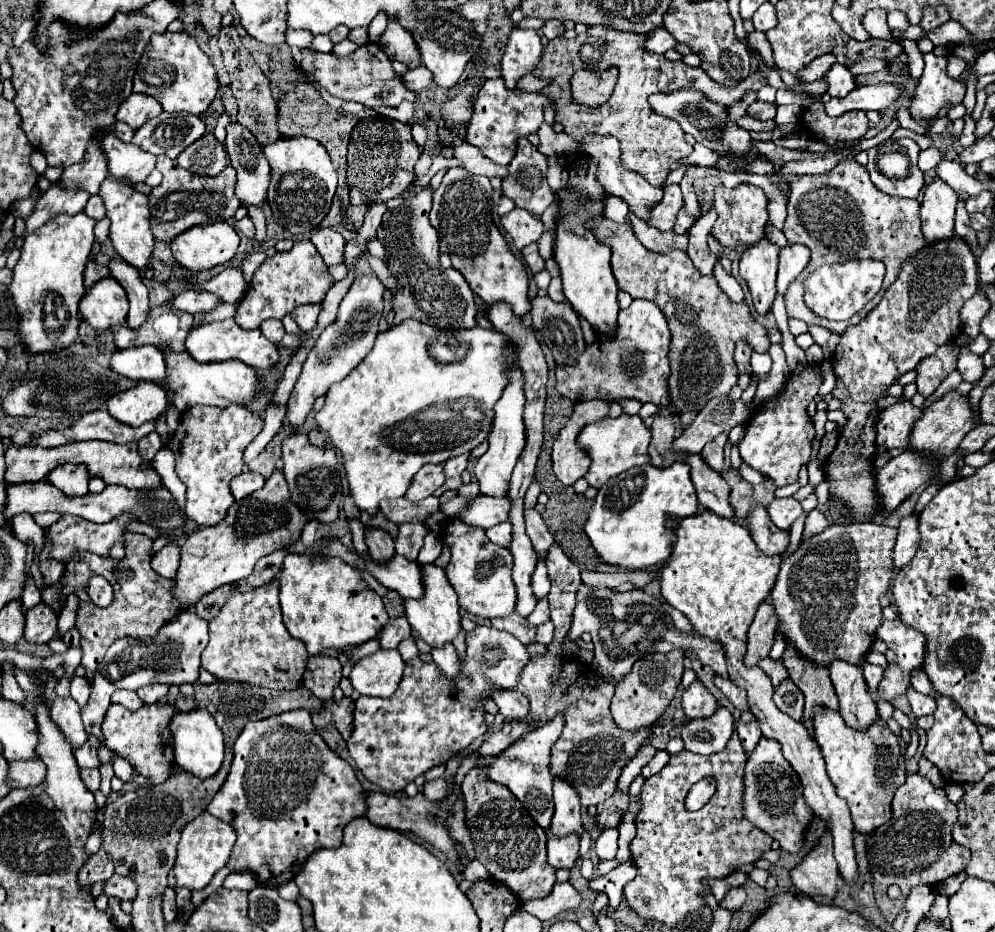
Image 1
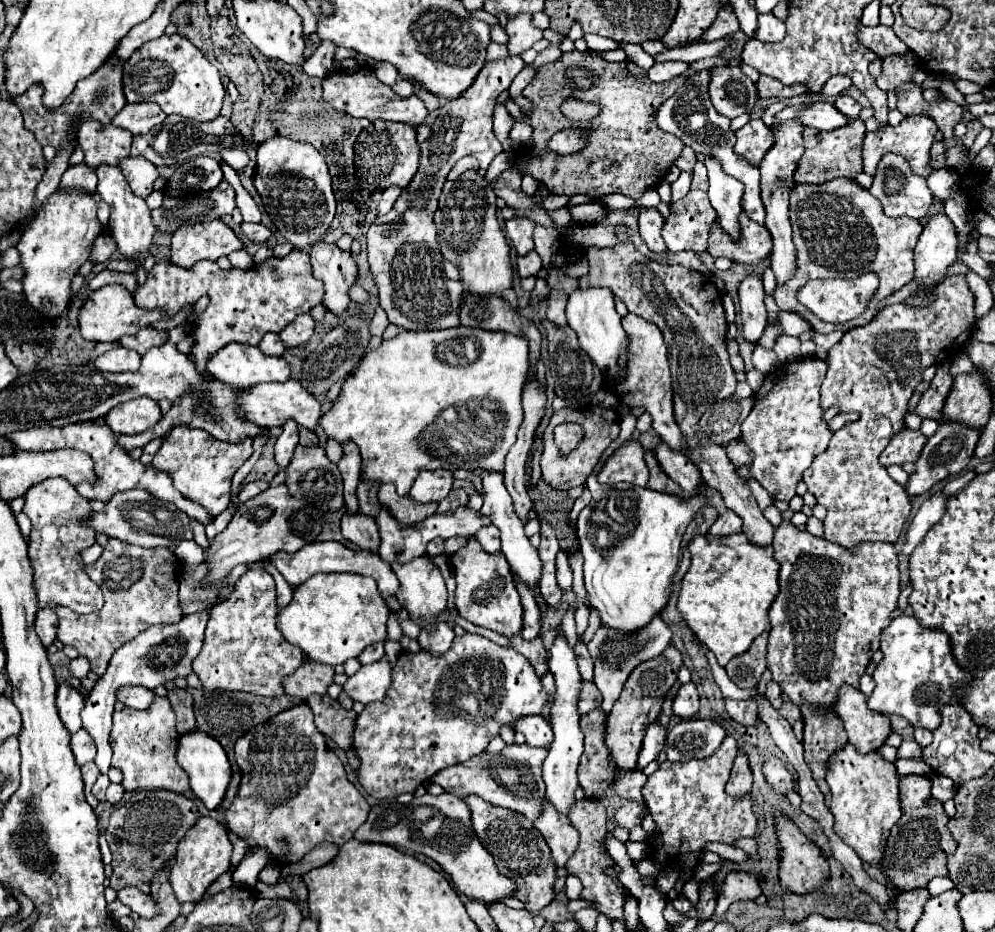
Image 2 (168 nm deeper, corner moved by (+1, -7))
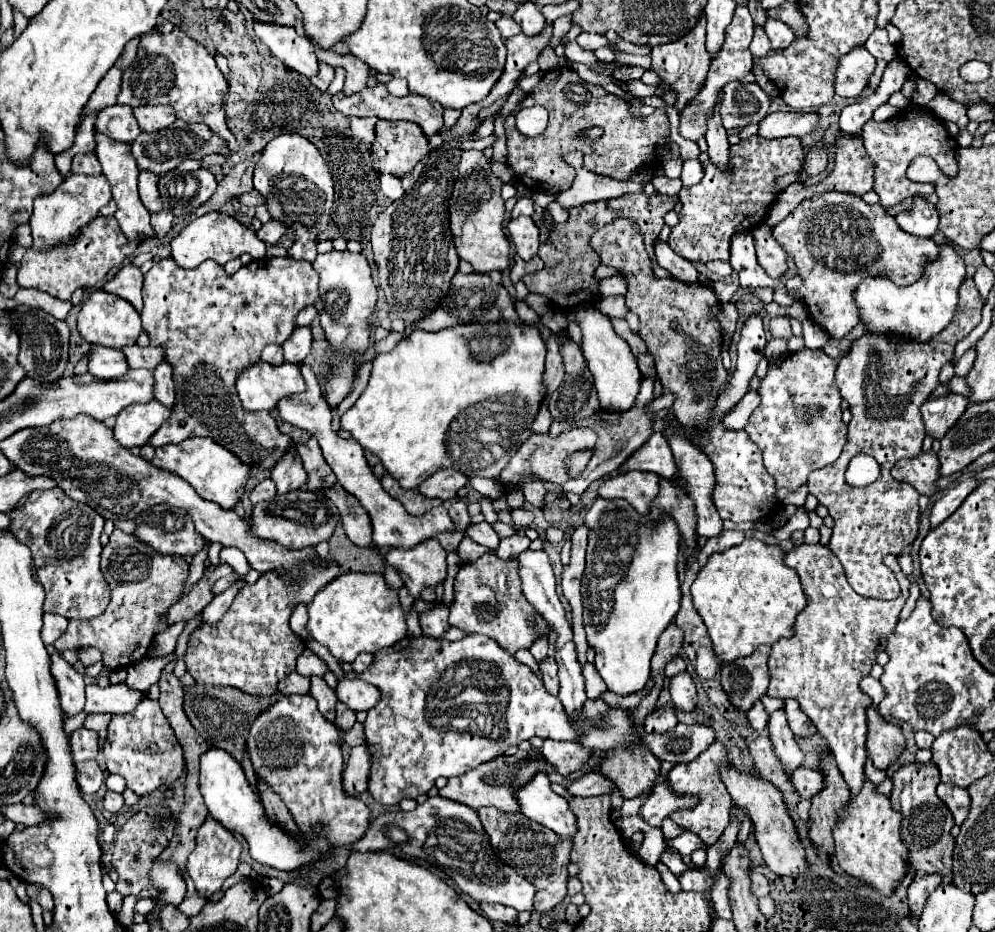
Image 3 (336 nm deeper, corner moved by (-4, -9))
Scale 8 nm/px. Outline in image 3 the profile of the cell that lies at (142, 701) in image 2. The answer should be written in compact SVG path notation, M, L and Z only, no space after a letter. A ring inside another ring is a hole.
M125 683L109 685L101 689L99 685L87 685L87 713L131 713L143 701L145 693L131 689Z

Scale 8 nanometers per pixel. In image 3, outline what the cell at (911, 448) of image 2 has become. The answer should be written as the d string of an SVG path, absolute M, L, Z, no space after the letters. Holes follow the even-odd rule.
M927 451L921 453L917 457L911 459L901 459L893 465L891 475L897 481L907 481L909 485L913 485L919 493L925 495L933 495L937 491L935 481L939 479L939 461L935 451Z

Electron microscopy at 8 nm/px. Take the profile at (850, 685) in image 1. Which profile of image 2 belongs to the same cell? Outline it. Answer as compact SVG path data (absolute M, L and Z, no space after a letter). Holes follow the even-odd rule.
M844 685L838 691L838 701L836 701L836 711L838 717L842 719L846 731L848 731L848 741L860 751L878 751L888 735L892 733L890 719L882 713L874 713L866 707L866 697L854 689Z

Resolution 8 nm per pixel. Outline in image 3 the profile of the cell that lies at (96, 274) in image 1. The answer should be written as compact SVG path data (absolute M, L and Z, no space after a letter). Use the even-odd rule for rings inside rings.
M125 265L113 279L109 279L109 281L103 285L103 291L127 299L127 301L139 311L139 309L143 307L141 287L143 287L143 275L141 275L139 267L135 267L135 265Z

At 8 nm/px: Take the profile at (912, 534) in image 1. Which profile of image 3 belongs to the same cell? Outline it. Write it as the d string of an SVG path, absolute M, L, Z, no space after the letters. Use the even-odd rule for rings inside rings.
M963 479L961 483L957 483L955 487L951 487L943 497L939 497L935 501L935 505L931 507L931 515L929 515L929 521L931 521L931 527L937 527L941 525L951 513L955 513L959 509L959 505L965 501L965 497L973 491L973 487L977 485L979 481L977 479Z

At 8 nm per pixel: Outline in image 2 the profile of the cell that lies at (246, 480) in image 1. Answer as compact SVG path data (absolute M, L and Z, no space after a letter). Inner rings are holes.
M252 481L252 483L248 483L248 485L244 485L244 487L242 487L242 491L240 491L238 499L240 499L240 503L246 503L248 499L252 499L252 497L260 495L262 491L266 491L268 487L270 487L270 485L268 485L266 481Z

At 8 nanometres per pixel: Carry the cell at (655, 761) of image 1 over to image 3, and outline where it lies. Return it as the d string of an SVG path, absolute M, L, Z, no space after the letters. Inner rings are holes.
M591 771L591 773L583 775L579 781L575 781L573 785L569 785L567 789L569 789L571 795L591 797L591 795L613 793L615 785L611 785L611 781L607 781L607 777L603 777L599 771Z

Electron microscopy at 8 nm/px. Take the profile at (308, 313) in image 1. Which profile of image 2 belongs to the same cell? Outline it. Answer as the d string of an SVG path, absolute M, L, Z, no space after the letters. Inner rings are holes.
M304 313L298 315L298 319L294 319L286 329L280 331L280 339L286 349L294 349L298 345L308 343L312 333L314 333L314 319L308 313Z

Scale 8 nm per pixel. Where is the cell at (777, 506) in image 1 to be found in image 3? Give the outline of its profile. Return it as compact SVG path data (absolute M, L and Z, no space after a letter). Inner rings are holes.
M801 543L801 545L795 545L791 551L787 551L783 557L785 565L795 569L797 575L801 577L807 605L795 619L793 637L779 639L771 647L771 655L769 655L769 663L767 663L769 673L771 673L771 683L769 683L767 693L773 697L779 697L779 699L793 697L799 701L803 713L817 727L817 733L829 741L829 749L833 751L835 761L837 761L851 793L855 793L855 789L859 789L859 785L863 785L863 765L867 759L867 755L865 755L865 733L867 733L865 707L869 707L871 699L861 691L859 681L871 673L871 665L875 663L879 651L885 649L887 637L893 633L893 629L899 621L899 611L903 609L903 605L909 597L909 579L901 571L897 559L899 559L897 555L887 555L884 563L895 573L895 577L901 585L901 593L893 601L879 601L879 599L861 597L853 591L853 587L847 583L847 577L843 573L843 565L839 563L835 553L831 553L831 549L827 545Z

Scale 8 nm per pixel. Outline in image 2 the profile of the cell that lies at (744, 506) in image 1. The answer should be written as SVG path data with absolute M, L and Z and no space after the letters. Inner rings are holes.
M730 509L724 515L720 515L716 523L710 527L710 535L714 537L726 537L726 535L740 533L740 531L742 531L742 519Z

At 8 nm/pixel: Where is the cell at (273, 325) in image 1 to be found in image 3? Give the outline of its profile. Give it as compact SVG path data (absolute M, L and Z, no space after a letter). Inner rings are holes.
M267 345L261 353L261 359L271 363L271 365L281 365L283 363L283 349L281 345Z

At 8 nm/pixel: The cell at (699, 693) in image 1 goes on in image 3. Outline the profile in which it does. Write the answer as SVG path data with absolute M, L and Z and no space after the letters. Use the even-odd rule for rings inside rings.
M681 673L681 675L673 677L669 683L669 693L671 693L671 701L677 711L683 711L683 713L695 711L697 689L695 689L695 683L689 673Z

